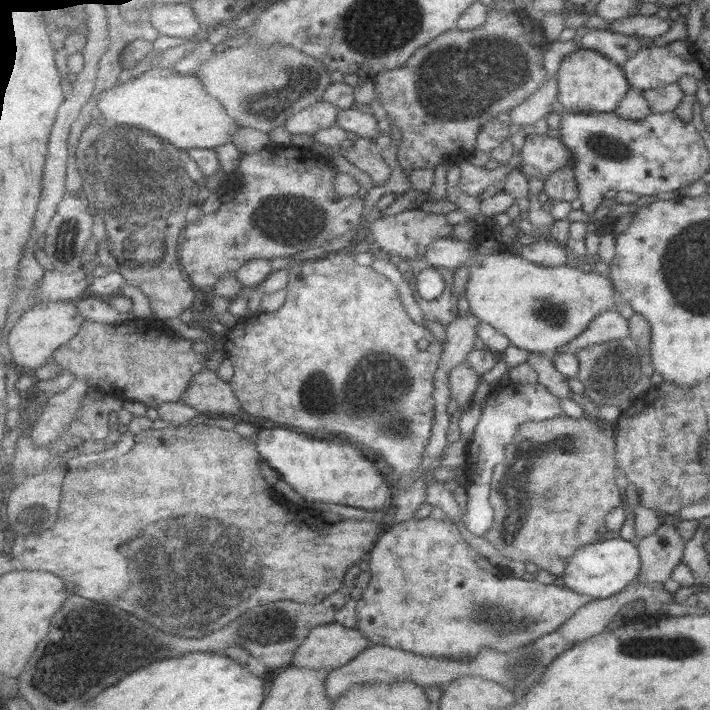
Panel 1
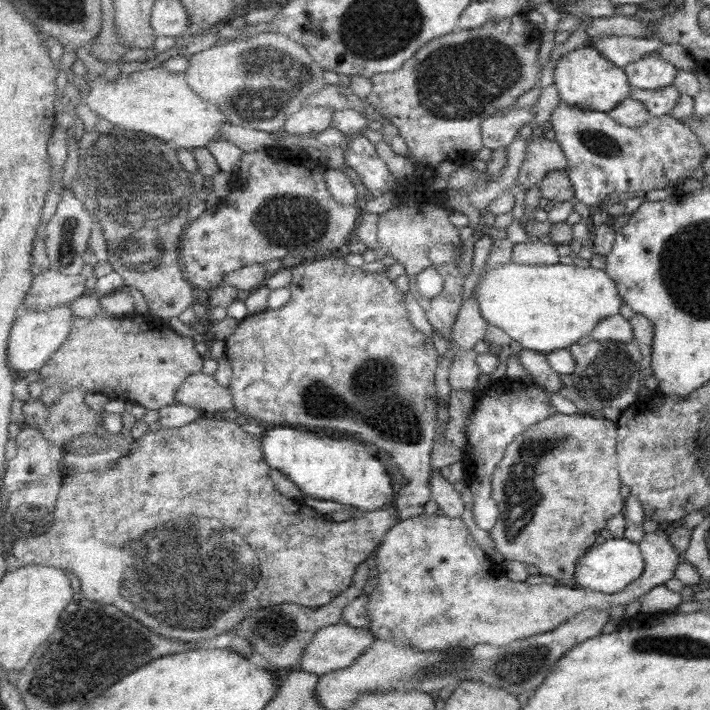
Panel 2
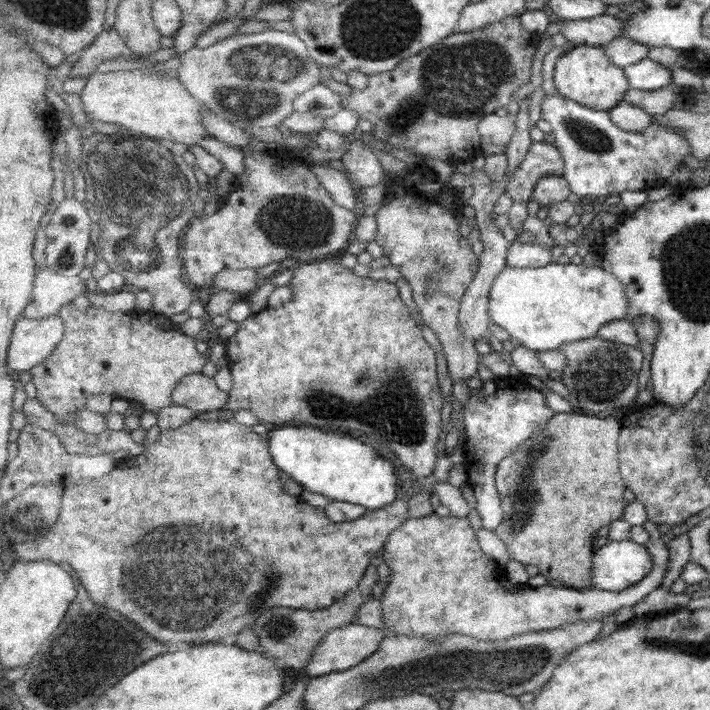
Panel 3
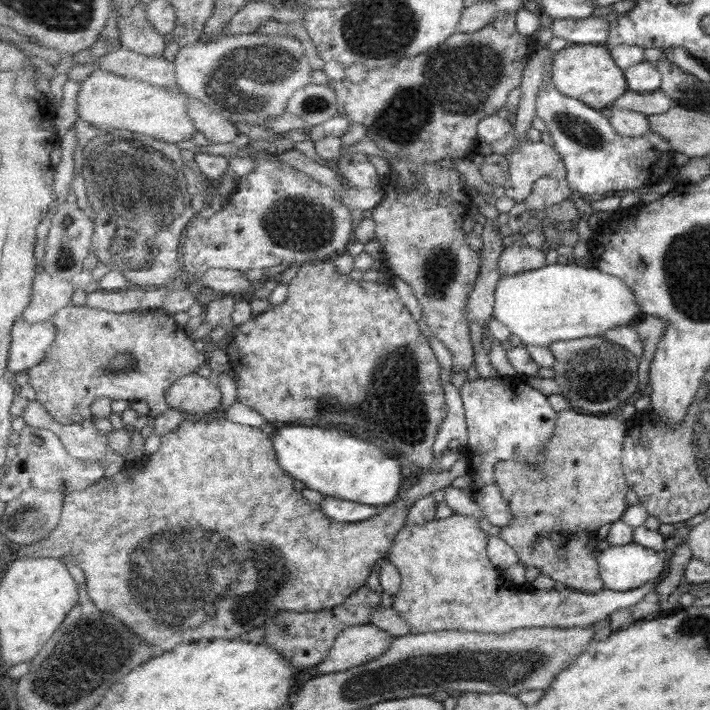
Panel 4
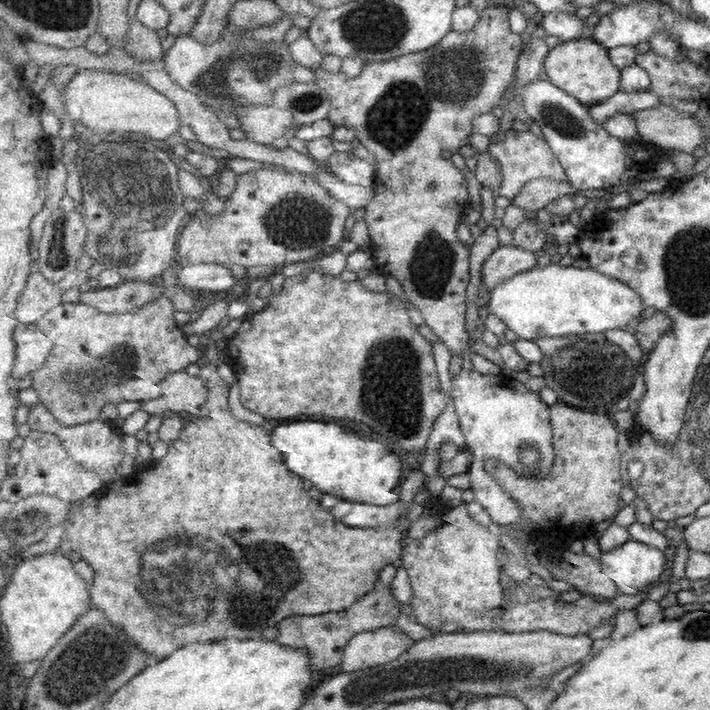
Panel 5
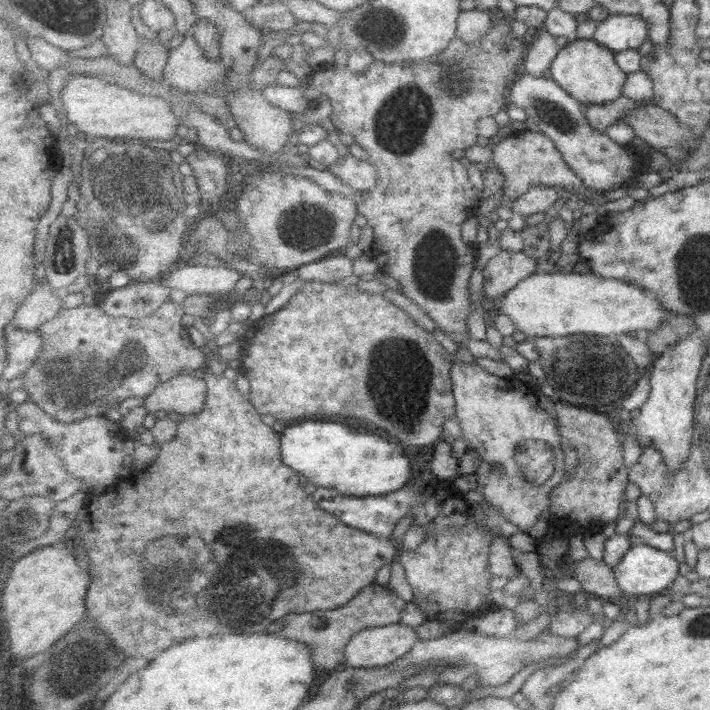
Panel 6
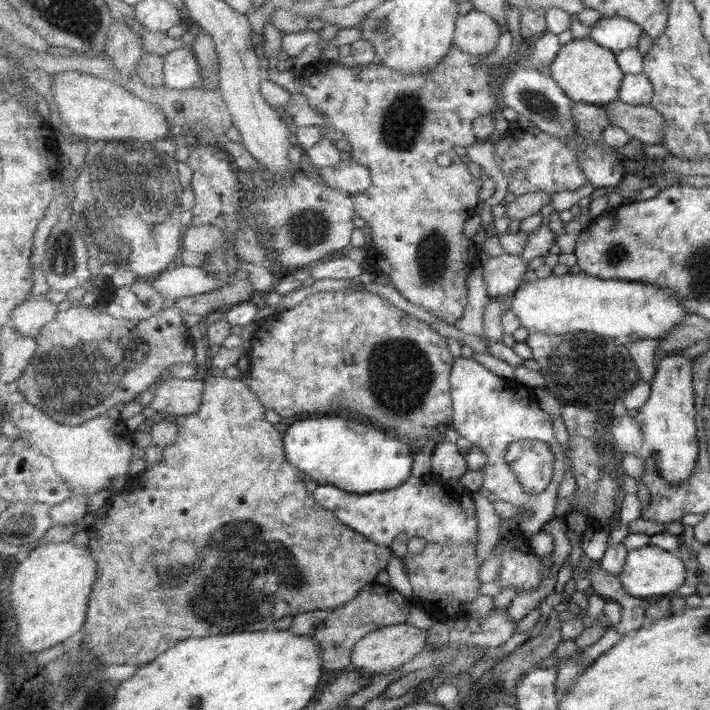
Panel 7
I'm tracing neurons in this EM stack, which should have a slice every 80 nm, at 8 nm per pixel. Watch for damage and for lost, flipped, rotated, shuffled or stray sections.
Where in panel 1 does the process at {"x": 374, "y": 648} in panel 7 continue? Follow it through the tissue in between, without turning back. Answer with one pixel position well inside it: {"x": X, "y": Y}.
{"x": 332, "y": 646}

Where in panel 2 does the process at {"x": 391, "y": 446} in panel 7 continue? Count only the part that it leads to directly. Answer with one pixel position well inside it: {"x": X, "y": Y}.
{"x": 331, "y": 470}

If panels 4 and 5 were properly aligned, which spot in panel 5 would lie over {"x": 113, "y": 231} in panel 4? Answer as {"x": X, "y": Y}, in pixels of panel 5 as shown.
{"x": 107, "y": 229}

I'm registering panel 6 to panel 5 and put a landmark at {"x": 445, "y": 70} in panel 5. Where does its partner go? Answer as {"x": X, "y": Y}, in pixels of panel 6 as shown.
{"x": 451, "y": 72}

